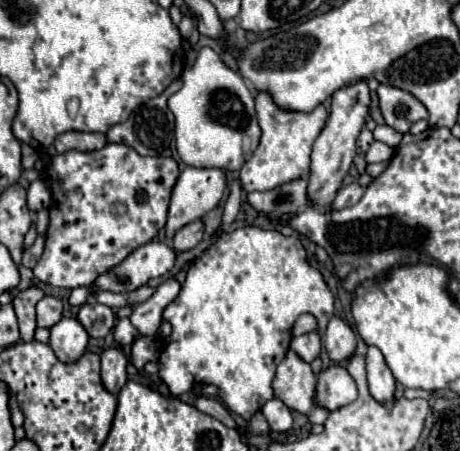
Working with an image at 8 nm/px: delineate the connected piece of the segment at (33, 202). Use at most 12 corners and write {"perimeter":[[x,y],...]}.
{"perimeter":[[43,179],[27,189],[27,205],[39,211],[51,205],[51,191]]}

